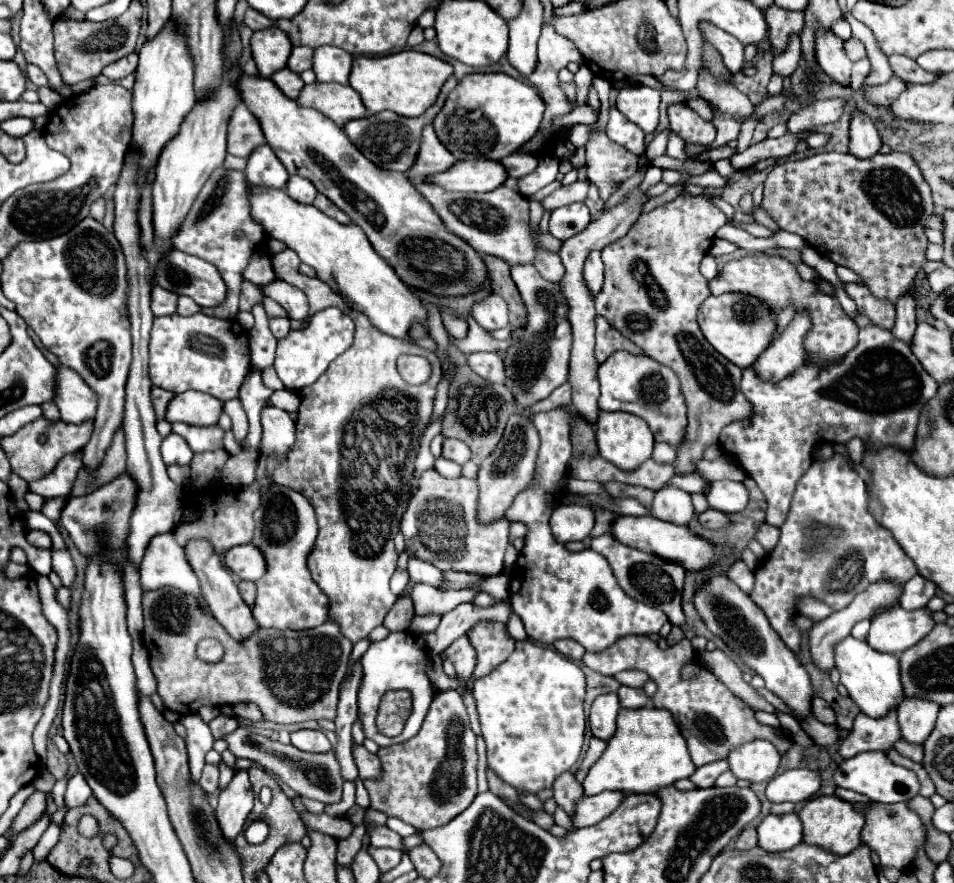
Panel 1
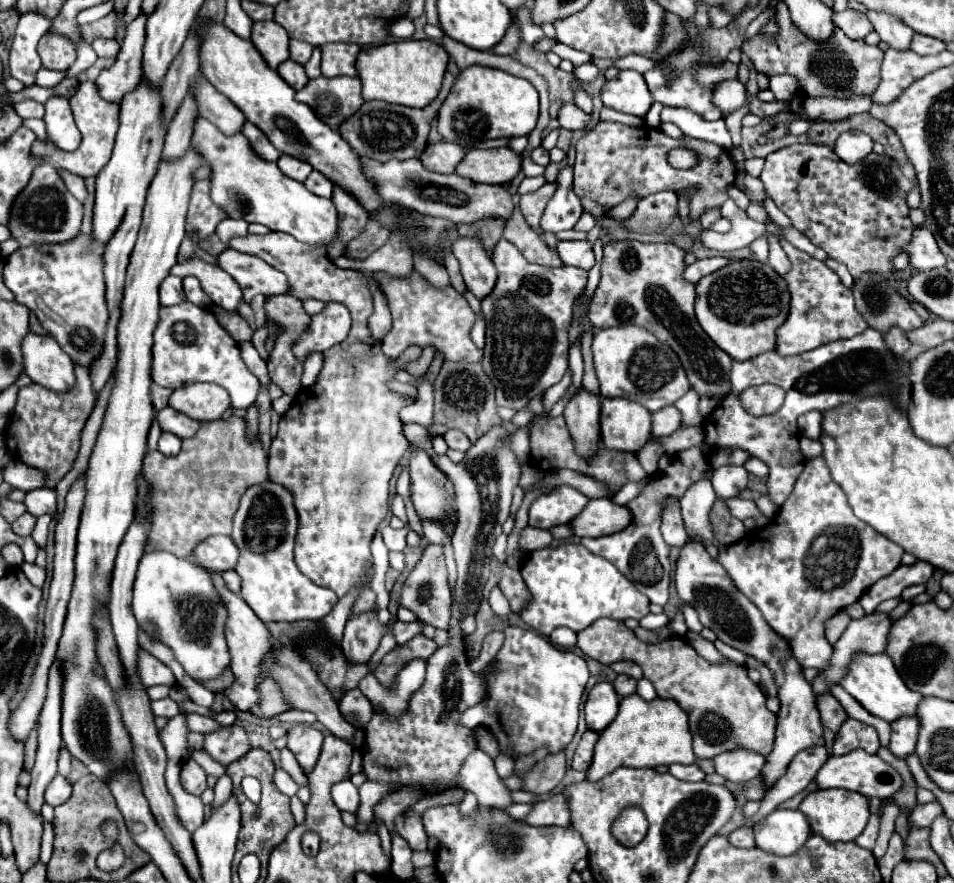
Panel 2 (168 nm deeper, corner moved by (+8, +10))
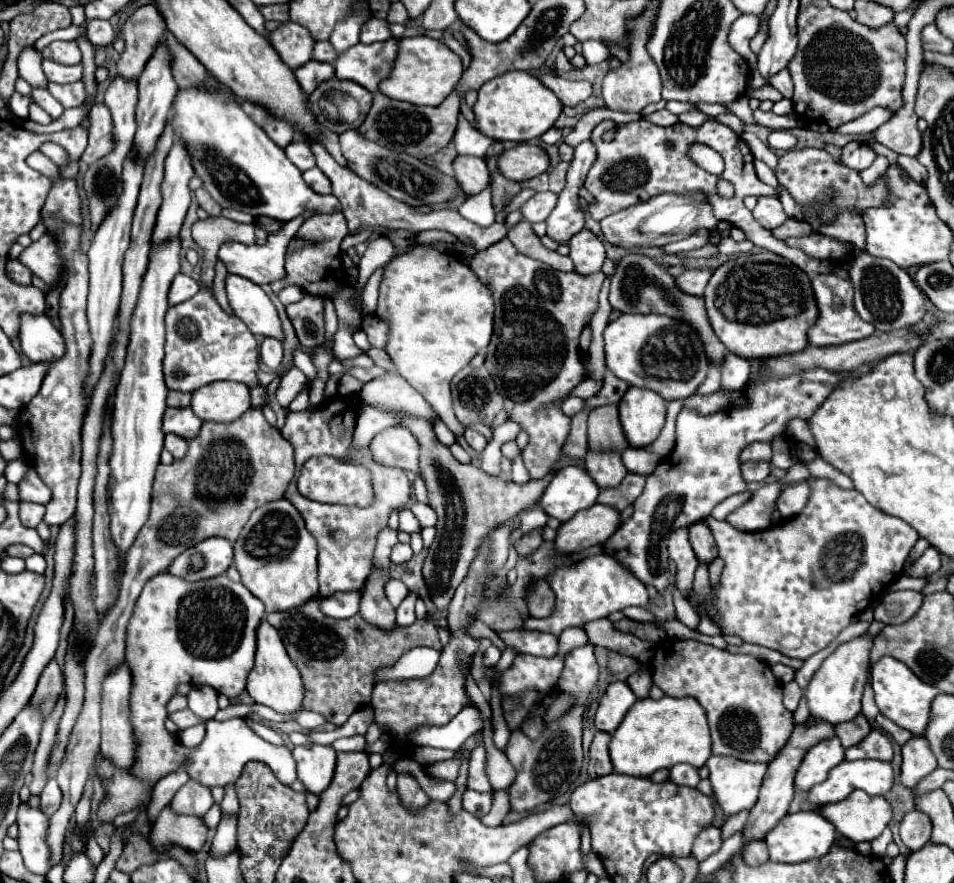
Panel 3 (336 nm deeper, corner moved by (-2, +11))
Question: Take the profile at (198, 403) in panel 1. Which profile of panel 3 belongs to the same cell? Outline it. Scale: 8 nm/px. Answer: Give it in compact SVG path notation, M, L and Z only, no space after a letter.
M216 381L194 391L190 407L202 421L236 421L252 407L250 389L234 381Z

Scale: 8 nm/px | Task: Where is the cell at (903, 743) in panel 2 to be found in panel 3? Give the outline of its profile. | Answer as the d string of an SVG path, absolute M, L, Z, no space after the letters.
M912 737L906 745L902 745L902 773L900 773L900 783L906 789L916 789L916 785L930 775L938 765L936 757L930 751L930 745L924 737Z

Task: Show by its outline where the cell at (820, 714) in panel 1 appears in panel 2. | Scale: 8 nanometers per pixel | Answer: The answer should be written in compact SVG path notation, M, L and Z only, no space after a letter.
M818 694L816 696L816 704L818 704L818 710L820 710L822 724L826 728L830 728L832 732L838 732L840 724L846 720L846 712L840 706L840 702L834 696L830 696L830 694L828 696L826 694Z

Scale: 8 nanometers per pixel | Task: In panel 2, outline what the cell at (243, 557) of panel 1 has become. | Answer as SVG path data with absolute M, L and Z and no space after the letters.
M212 536L194 548L190 560L212 572L226 572L236 568L238 550L230 536Z

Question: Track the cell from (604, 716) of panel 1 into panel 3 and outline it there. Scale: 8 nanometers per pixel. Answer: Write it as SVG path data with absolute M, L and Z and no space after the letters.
M618 681L614 685L608 685L596 711L596 719L594 719L596 729L614 733L622 723L626 711L634 705L634 701L636 701L636 695L628 689L626 683Z

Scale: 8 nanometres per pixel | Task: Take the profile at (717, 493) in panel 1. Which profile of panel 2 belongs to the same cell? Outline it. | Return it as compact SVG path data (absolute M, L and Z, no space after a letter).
M722 466L712 472L712 486L718 498L736 498L748 484L748 472L742 466Z

